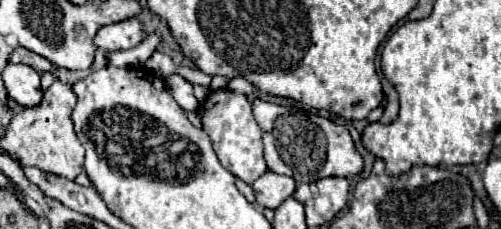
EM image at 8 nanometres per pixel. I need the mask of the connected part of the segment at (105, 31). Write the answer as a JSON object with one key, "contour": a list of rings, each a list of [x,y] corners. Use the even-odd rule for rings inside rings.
{"contour":[[[134,16],[134,18],[126,18],[122,22],[114,22],[108,26],[102,26],[94,38],[94,44],[100,50],[106,52],[114,52],[114,50],[128,50],[134,48],[136,44],[142,42],[144,38],[144,30],[142,30],[142,22]]]}

